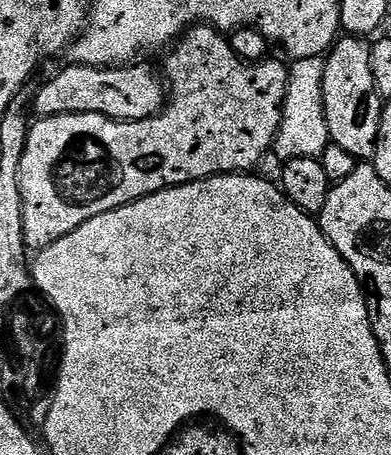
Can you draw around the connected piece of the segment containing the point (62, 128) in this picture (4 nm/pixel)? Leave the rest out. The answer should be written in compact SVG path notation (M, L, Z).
M198 23L188 30L168 50L169 58L165 61L165 69L169 72L168 84L171 86L171 100L155 117L148 117L142 121L112 121L98 113L64 113L58 117L43 117L34 120L29 126L29 137L26 140L26 149L23 151L22 161L19 163L18 183L21 184L23 231L25 244L30 250L46 249L51 243L63 239L63 235L71 235L87 219L95 215L103 215L120 205L143 199L152 193L170 189L176 185L185 185L189 181L201 181L204 177L215 177L219 173L248 173L256 170L257 164L273 147L273 140L277 138L279 123L281 122L281 108L285 102L285 88L289 82L289 70L283 64L266 59L252 63L239 59L235 51L231 51L229 38L224 32L218 31L212 25Z

